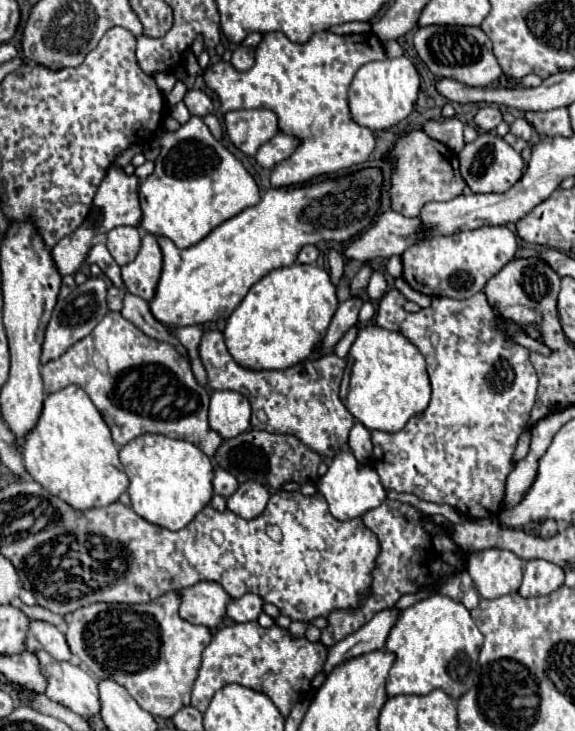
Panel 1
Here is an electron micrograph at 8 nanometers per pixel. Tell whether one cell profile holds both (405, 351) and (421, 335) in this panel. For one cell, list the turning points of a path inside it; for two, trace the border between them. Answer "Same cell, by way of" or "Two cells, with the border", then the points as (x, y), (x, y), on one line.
Two cells, with the border (430, 400), (432, 389), (426, 368), (426, 359), (421, 351), (401, 333), (383, 329), (383, 327), (379, 327), (376, 324)

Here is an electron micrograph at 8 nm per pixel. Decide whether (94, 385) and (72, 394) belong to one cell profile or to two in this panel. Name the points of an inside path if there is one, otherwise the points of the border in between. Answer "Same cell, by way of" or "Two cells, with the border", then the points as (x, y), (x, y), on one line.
Two cells, with the border (45, 395), (56, 393), (67, 387), (67, 385), (79, 385), (79, 387), (82, 387), (87, 392), (93, 405), (97, 407), (105, 423), (107, 423)

